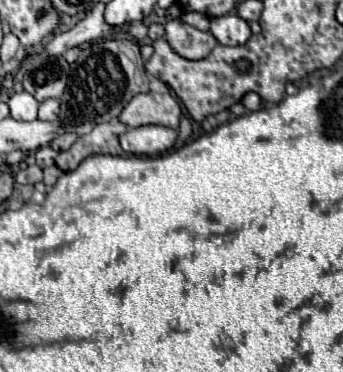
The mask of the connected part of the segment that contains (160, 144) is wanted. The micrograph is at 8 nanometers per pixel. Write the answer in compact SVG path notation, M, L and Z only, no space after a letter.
M139 126L121 136L121 148L135 156L157 156L167 152L177 142L179 132L165 126Z

